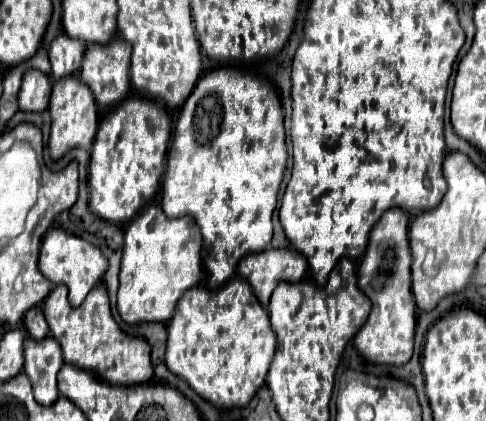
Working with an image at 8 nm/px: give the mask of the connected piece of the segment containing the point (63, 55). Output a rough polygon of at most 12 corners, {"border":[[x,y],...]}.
{"border":[[59,34],[49,46],[51,78],[77,74],[85,44]]}

